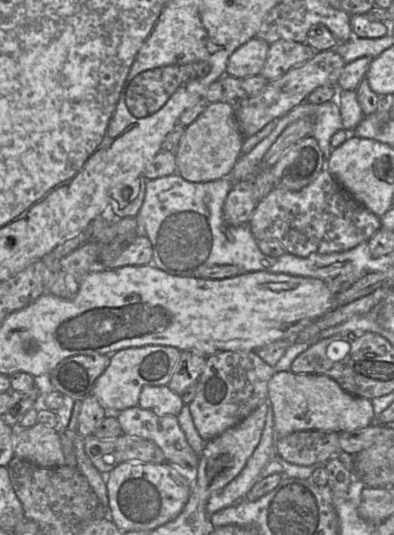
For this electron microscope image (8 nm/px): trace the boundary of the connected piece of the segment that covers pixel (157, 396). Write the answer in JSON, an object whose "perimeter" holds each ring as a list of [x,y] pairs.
{"perimeter":[[[167,385],[144,386],[140,392],[141,408],[152,410],[161,415],[177,416],[184,402],[181,396],[172,391]]]}

